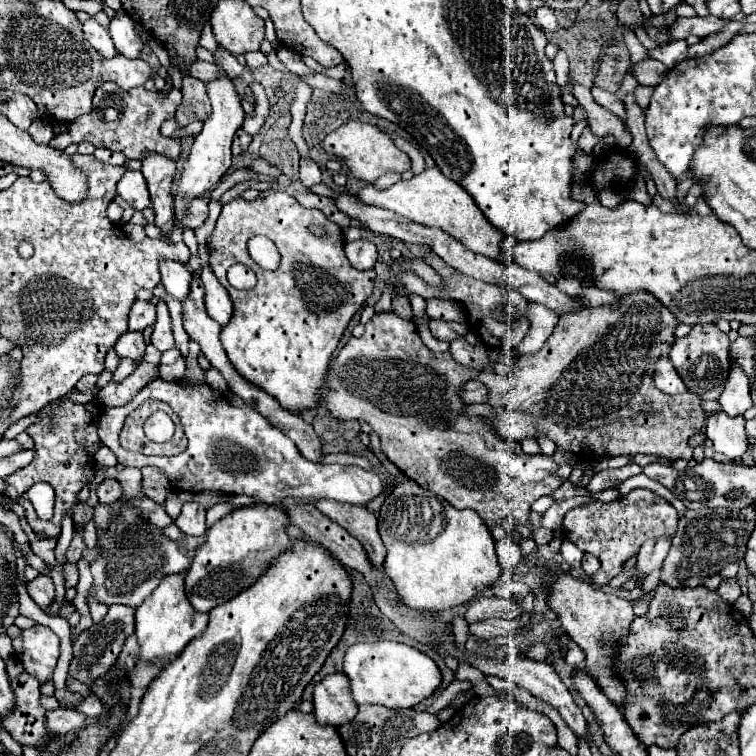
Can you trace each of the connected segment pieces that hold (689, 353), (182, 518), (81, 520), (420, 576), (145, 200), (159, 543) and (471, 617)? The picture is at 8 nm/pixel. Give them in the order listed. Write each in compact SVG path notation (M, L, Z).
M710 322L694 324L688 336L672 344L670 360L674 362L674 368L684 380L688 392L698 394L702 400L718 400L732 368L730 366L730 340L724 332L716 328L716 324L710 324Z
M186 502L174 524L188 536L200 536L206 532L206 508L196 502Z
M79 502L72 510L72 518L76 525L84 525L91 520L94 515L94 507L87 503Z
M396 468L396 474L392 474L392 476L398 480L398 484L396 484L396 486L394 486L394 490L386 496L386 500L384 500L382 508L380 508L378 530L380 530L380 536L382 536L384 546L386 546L386 550L388 550L388 554L386 554L386 562L384 562L384 570L386 570L386 574L394 580L396 590L400 592L400 598L402 598L410 608L440 612L440 610L448 610L448 608L454 608L454 606L466 604L466 602L468 602L468 600L472 600L476 594L480 594L486 586L494 584L494 580L500 576L498 552L496 552L496 546L494 546L494 538L492 538L492 534L490 534L488 526L480 520L480 516L478 516L474 510L470 510L470 508L466 508L466 510L458 510L458 508L450 506L450 504L448 504L444 498L440 498L438 494L434 494L434 492L430 492L430 490L424 490L422 486L418 486L416 482L412 482L410 478L406 478L402 472L398 472L398 468Z
M128 170L122 180L118 182L118 194L134 208L134 210L144 210L150 206L150 196L148 196L148 186L142 176L142 172L132 172Z
M134 508L124 510L110 526L108 532L102 534L102 558L98 558L92 564L94 574L94 592L96 598L108 606L112 604L124 604L124 606L140 606L144 598L158 586L158 582L176 572L186 572L190 568L190 560L186 554L182 554L180 546L174 540L168 540L160 534L158 528L146 524Z
M492 596L492 598L478 598L476 602L472 602L464 618L468 624L474 624L488 618L518 618L522 612L524 608L518 602Z

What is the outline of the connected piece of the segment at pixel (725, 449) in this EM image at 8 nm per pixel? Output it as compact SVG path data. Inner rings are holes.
M724 412L712 414L706 422L706 436L714 442L714 452L724 454L730 460L742 458L748 450L742 416L730 418Z

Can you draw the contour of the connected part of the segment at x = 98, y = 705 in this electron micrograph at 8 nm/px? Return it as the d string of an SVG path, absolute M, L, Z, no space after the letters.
M96 694L86 696L74 710L82 712L88 718L102 718L104 716L104 706L102 706L102 702L100 702L100 698Z

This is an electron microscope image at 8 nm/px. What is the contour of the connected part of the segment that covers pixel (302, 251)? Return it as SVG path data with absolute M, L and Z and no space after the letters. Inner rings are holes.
M268 192L258 196L252 202L242 198L234 198L230 204L222 206L222 212L216 220L214 232L208 240L210 252L210 268L216 274L218 282L228 290L230 300L234 304L234 314L230 322L222 328L220 340L222 346L234 364L234 368L252 384L260 386L264 392L274 396L286 410L302 412L318 406L320 388L324 384L324 374L328 370L328 362L348 328L354 314L364 306L368 296L372 294L376 272L374 270L356 270L350 266L344 254L344 234L342 228L330 222L320 210L308 210L298 204L298 200L286 192ZM308 224L320 224L326 232L324 238L318 238L308 232ZM252 236L266 236L274 240L282 260L278 270L264 270L260 268L248 254L248 240ZM232 264L246 264L256 272L256 286L252 290L236 290L226 280L226 270Z

